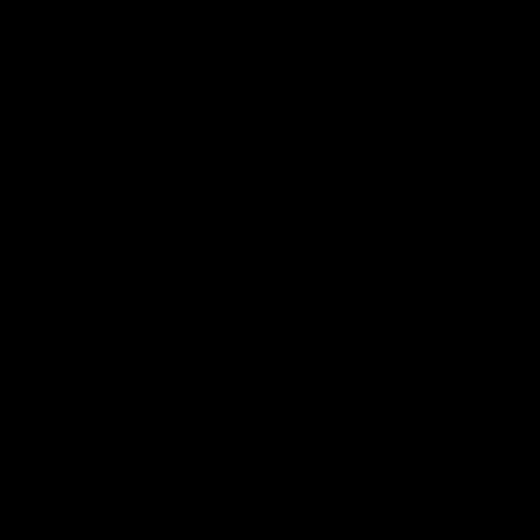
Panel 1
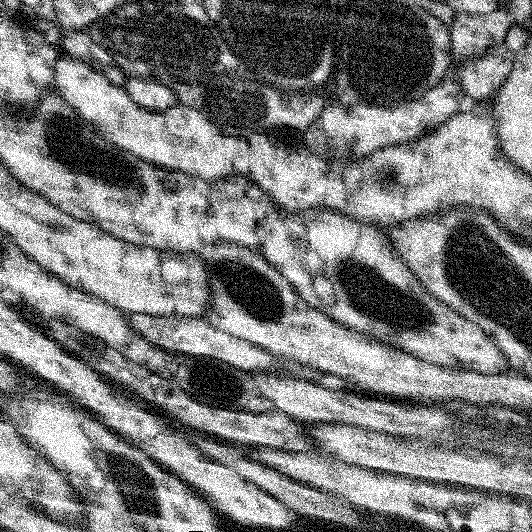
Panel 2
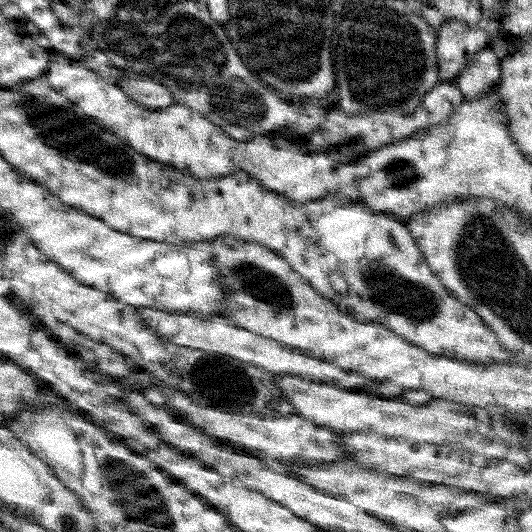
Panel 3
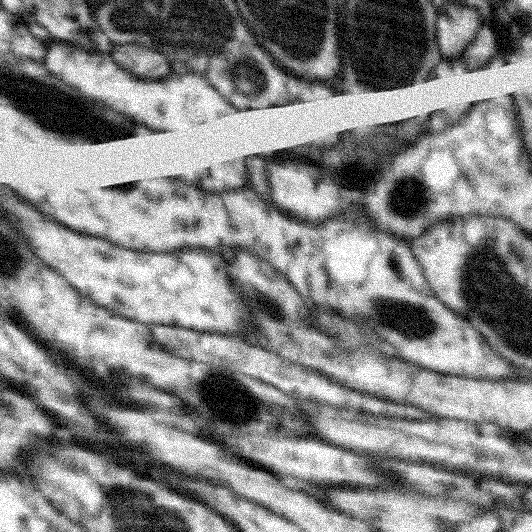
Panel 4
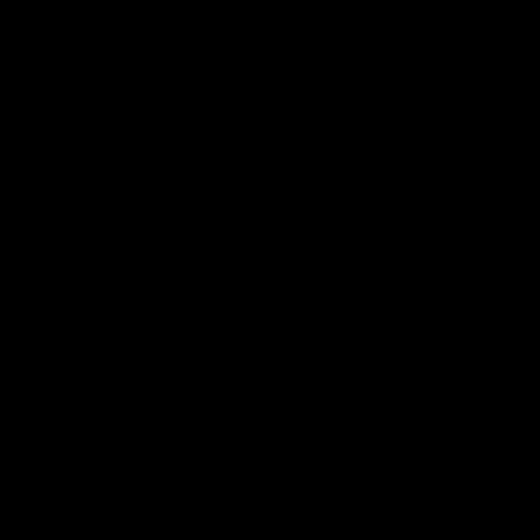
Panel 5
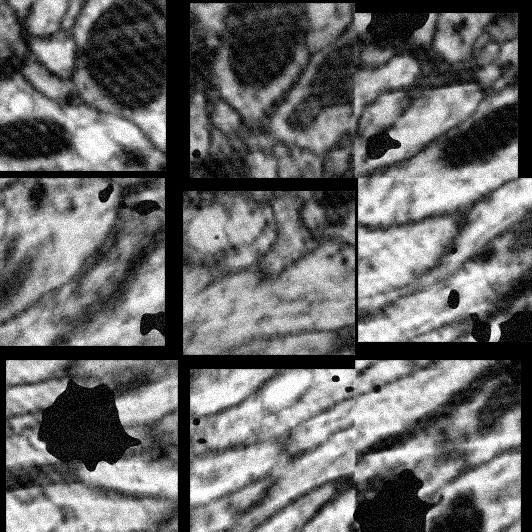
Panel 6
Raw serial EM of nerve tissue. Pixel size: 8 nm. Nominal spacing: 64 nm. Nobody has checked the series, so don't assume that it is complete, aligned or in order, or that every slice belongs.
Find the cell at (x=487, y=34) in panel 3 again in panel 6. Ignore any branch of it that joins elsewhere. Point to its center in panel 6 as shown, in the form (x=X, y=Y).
(x=54, y=54)

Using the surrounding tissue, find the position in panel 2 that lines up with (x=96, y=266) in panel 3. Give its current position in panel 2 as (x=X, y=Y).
(x=100, y=275)

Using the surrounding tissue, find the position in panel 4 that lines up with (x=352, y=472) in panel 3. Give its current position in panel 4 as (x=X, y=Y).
(x=355, y=488)

